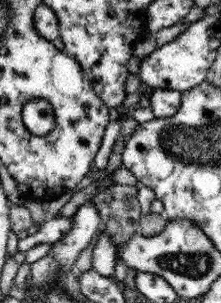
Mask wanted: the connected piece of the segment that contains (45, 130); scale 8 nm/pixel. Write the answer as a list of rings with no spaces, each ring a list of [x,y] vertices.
[[[29,98],[21,111],[25,128],[36,136],[48,135],[54,129],[54,107],[48,98]]]

